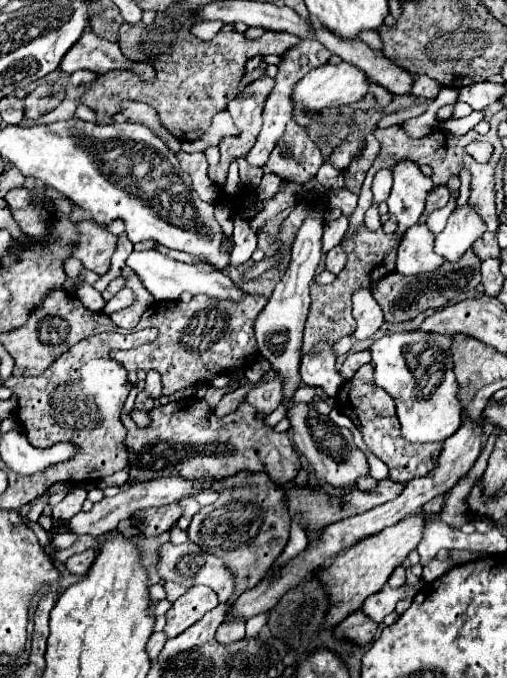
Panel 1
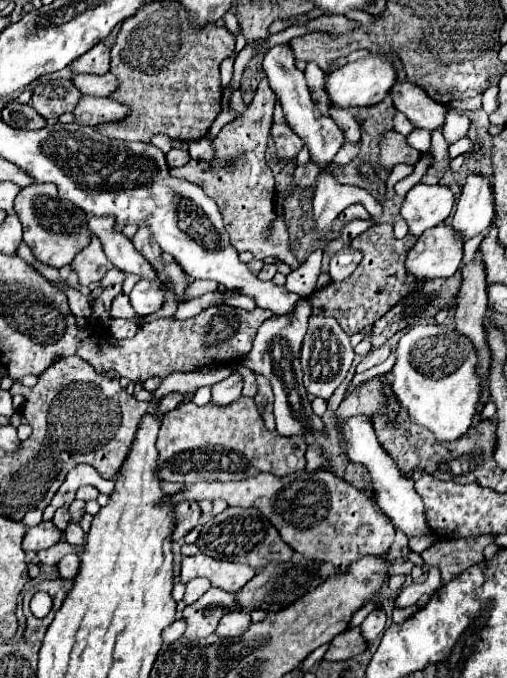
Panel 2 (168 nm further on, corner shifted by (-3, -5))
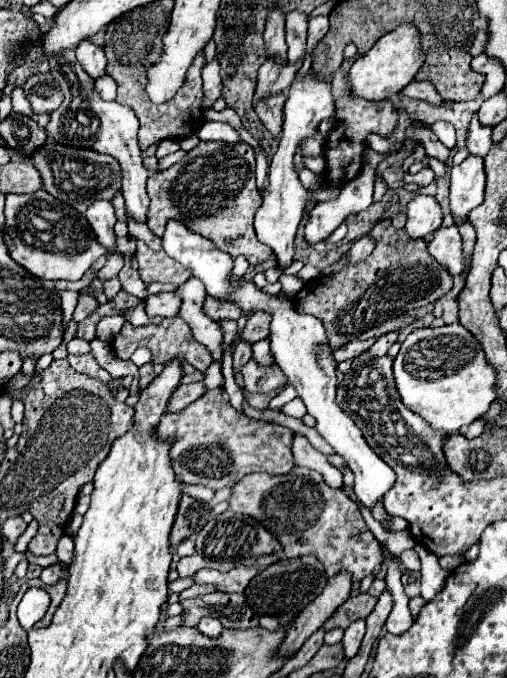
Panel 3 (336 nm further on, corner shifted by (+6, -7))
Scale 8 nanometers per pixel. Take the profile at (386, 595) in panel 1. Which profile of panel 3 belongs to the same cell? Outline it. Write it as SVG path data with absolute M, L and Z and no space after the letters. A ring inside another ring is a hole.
M362 620L358 622L352 622L346 632L344 632L344 638L342 638L342 646L344 646L344 658L350 660L356 656L358 648L360 648L360 642L364 638L364 632L366 632L366 624Z

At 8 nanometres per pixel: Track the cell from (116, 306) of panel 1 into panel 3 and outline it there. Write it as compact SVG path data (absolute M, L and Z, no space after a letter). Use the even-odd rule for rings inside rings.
M168 292L168 294L156 294L148 296L146 300L146 312L148 316L162 316L162 318L172 318L178 314L182 306L182 296L178 292Z

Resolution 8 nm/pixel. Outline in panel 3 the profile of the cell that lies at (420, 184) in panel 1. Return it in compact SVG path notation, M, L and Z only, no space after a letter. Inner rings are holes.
M418 194L410 204L408 204L408 222L406 222L406 232L412 238L426 238L432 232L436 232L442 226L442 210L436 198Z

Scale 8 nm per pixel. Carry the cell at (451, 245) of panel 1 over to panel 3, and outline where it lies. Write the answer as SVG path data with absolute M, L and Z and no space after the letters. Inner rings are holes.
M468 156L460 166L450 170L450 210L452 214L466 216L472 208L482 204L486 172L482 156Z

